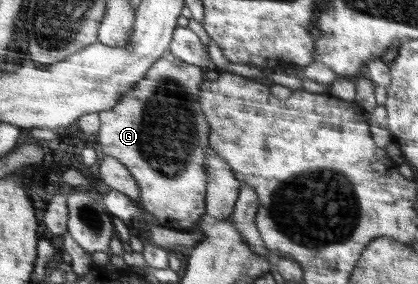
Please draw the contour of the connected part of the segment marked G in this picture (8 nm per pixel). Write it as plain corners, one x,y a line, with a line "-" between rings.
168,52
115,108
100,113
99,145
105,157
116,157
130,168
141,185
143,207
159,219
159,224
178,231
197,227
206,212
206,166
211,126
199,104
202,79
204,75
200,66
181,61

